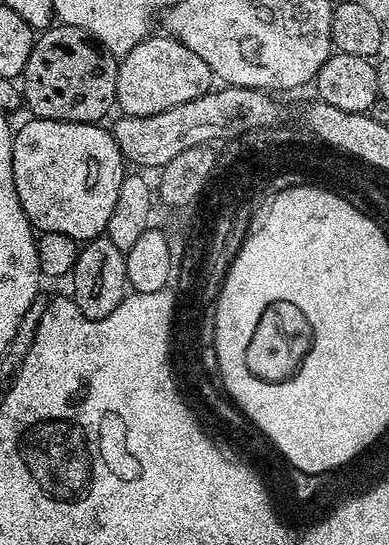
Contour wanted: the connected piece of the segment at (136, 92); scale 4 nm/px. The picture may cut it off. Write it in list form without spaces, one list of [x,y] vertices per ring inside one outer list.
[[[164,33],[155,35],[141,40],[119,60],[116,68],[118,73],[116,107],[119,110],[122,109],[121,112],[124,115],[146,117],[154,113],[162,113],[174,105],[182,105],[186,101],[194,101],[198,97],[202,97],[213,86],[213,73],[206,65],[206,61],[202,61],[202,57],[198,57],[198,53],[186,49],[186,45],[182,45],[175,37],[169,37]]]

